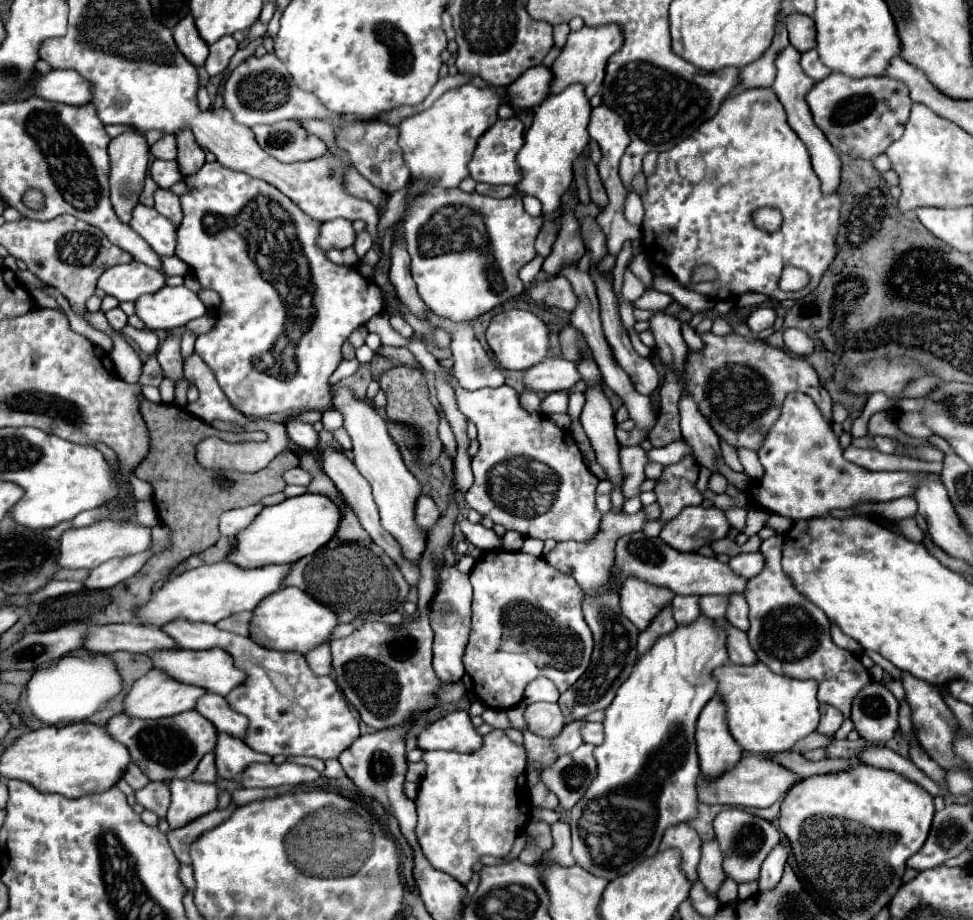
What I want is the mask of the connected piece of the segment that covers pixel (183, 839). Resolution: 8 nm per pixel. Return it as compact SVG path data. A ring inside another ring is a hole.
M231 803L229 809L225 809L225 811L215 809L215 811L211 811L211 813L201 815L201 819L195 819L193 823L187 823L185 827L179 827L179 829L169 831L169 833L167 833L167 839L169 839L169 845L171 845L173 851L175 851L175 857L177 857L181 863L191 863L191 859L189 859L189 845L191 845L201 833L205 833L205 831L213 829L215 825L219 825L221 821L225 821L225 819L233 813L233 809L235 809L235 805Z

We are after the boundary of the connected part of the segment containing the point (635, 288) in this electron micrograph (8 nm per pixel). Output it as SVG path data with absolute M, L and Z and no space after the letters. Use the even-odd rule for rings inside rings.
M627 269L625 271L625 281L623 281L623 297L633 303L635 299L639 299L645 293L645 285Z

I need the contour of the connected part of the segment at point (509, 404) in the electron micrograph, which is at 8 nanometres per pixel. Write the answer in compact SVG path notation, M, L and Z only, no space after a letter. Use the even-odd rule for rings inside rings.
M411 341L409 351L413 351L427 369L443 375L443 381L455 391L459 411L477 425L479 453L473 457L475 481L465 493L469 507L525 537L543 541L593 541L603 519L603 513L595 507L595 487L599 479L585 467L571 433L559 429L551 419L527 415L513 387L501 385L501 389L485 387L467 391L455 379L453 367L437 365L437 359L421 341Z

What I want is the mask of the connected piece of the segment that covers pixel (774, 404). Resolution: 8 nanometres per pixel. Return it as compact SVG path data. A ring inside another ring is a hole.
M705 333L701 339L705 343L703 351L691 351L685 365L687 389L715 433L729 445L757 451L765 431L781 413L783 397L793 391L809 395L825 419L831 419L831 397L823 385L819 385L819 377L807 359L789 355L759 339L745 339L735 333L727 337Z

